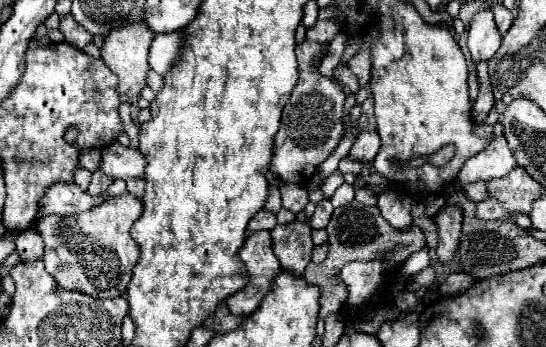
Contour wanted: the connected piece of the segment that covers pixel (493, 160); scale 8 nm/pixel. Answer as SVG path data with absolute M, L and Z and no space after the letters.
M502 124L494 126L494 134L496 134L496 140L484 152L474 154L464 162L464 166L458 174L458 182L462 188L466 188L472 182L478 182L478 180L502 178L510 170L516 168L514 154L508 148L508 142L504 140L504 134L502 134Z

